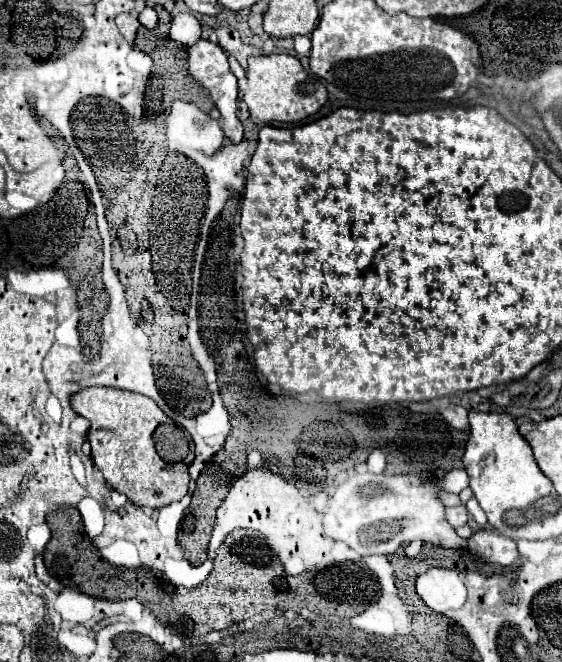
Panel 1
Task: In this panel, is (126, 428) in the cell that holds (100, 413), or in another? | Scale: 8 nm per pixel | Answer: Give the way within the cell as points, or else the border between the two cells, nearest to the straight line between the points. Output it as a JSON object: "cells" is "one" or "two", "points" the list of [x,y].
{"cells":"one","points":[[114,422]]}

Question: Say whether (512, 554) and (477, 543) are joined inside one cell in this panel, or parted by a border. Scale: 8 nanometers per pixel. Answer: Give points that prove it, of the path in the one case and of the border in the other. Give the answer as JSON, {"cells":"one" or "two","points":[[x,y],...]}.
{"cells":"one","points":[[503,556],[496,543]]}

